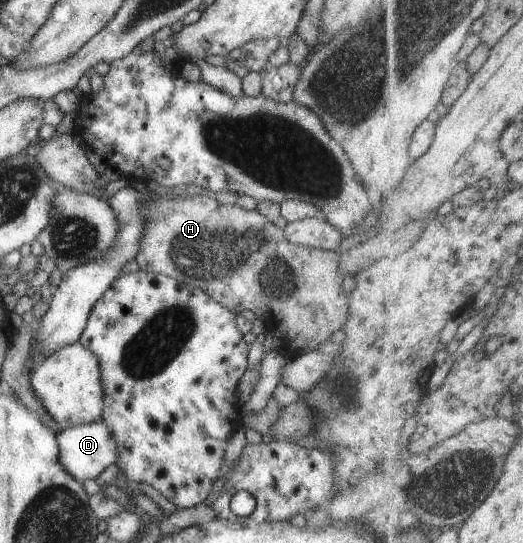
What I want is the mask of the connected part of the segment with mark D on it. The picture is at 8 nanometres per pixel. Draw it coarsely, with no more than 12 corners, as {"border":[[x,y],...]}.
{"border":[[98,420],[55,432],[57,460],[77,481],[117,458]]}

